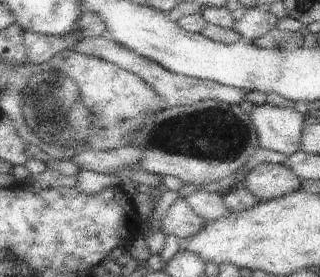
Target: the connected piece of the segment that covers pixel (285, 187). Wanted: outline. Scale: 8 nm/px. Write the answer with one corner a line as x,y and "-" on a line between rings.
261,162
247,171
244,185
257,201
266,201
300,190
301,179
284,164

